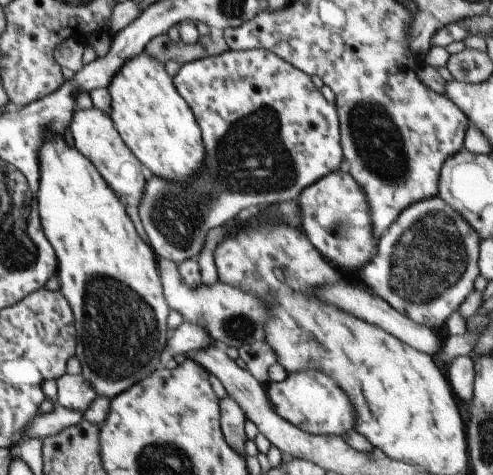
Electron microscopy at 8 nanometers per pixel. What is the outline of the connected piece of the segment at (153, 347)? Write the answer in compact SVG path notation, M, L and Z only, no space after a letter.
M50 134L50 138L46 138L46 142L40 146L38 150L38 160L40 160L40 186L38 186L38 208L40 208L40 221L44 235L56 254L58 267L57 276L59 281L59 292L66 298L75 319L76 328L76 347L75 356L79 359L82 366L82 376L92 384L92 388L96 390L97 397L109 397L114 399L122 392L129 390L132 386L142 382L144 378L148 378L158 369L164 368L165 351L167 347L169 333L167 330L167 319L170 312L170 306L164 297L163 286L158 270L158 257L142 238L136 232L136 228L130 220L126 210L118 196L110 190L110 186L104 182L104 178L98 173L97 167L83 156L75 147L66 143L66 140L60 134Z

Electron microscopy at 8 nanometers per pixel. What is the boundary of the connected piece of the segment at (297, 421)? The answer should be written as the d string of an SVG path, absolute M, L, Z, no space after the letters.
M310 368L288 373L284 382L269 381L265 390L276 413L303 432L320 436L342 436L350 430L356 430L356 414L348 394L344 394L342 386L338 386L330 376L320 370Z

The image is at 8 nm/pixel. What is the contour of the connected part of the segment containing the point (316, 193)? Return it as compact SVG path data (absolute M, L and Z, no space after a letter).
M346 168L331 172L305 188L299 196L302 210L302 230L320 254L333 266L342 270L362 268L378 252L378 242L372 234L370 206L362 188Z

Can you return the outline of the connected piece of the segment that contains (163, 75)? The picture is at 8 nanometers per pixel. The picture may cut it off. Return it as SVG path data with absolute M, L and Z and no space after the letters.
M142 52L138 56L128 58L122 68L114 74L110 86L110 119L114 124L114 128L120 134L120 138L138 160L144 165L154 176L160 176L164 180L170 182L182 182L187 185L190 178L196 178L202 170L204 170L204 158L206 158L206 146L202 142L202 132L198 124L197 118L194 116L190 106L182 100L182 96L176 92L174 88L173 77L166 72L166 65L161 60L156 60Z

